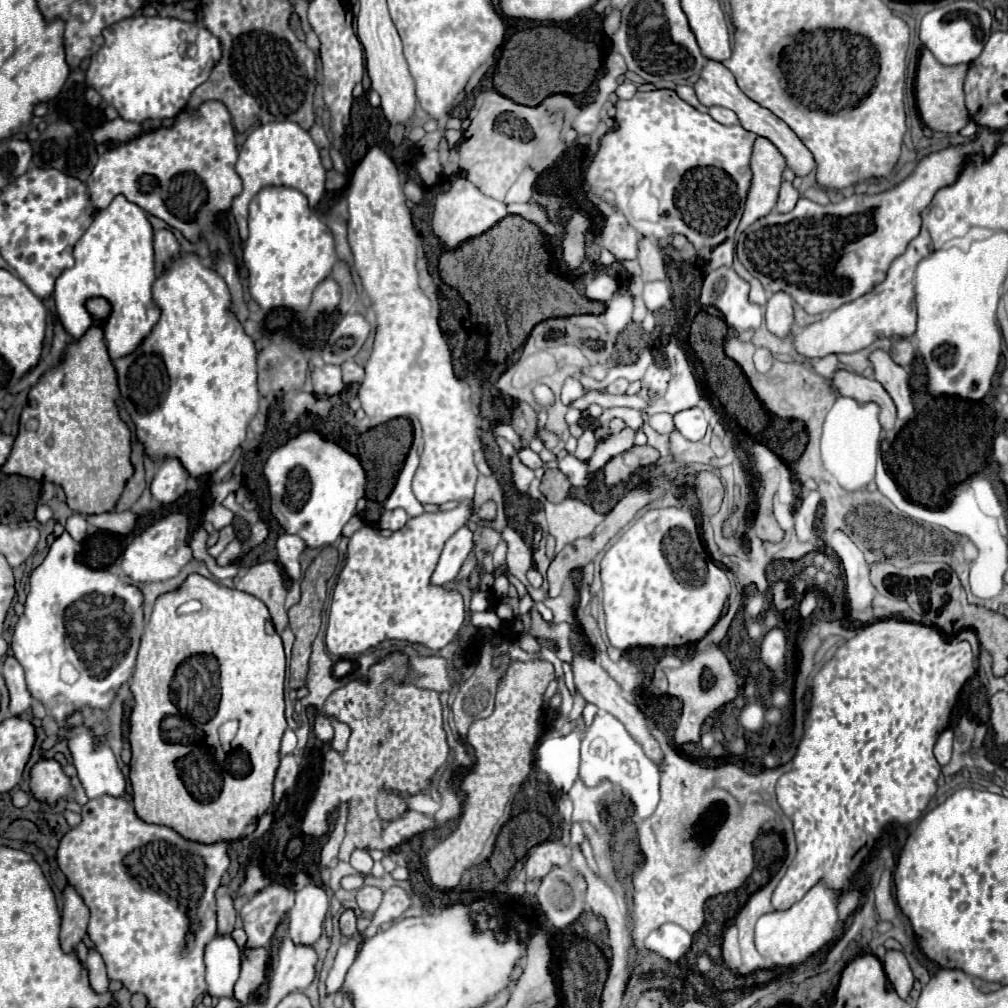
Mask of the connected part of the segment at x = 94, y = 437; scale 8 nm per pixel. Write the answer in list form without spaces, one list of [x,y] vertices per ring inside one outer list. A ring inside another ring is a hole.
[[[91,298],[87,302],[87,310],[95,318],[95,326],[77,342],[67,346],[65,360],[47,370],[39,384],[29,392],[29,406],[21,412],[21,428],[15,438],[13,450],[3,466],[5,474],[19,474],[39,482],[55,482],[63,486],[67,504],[73,512],[79,514],[103,514],[113,512],[115,504],[125,488],[125,482],[133,474],[133,466],[129,460],[131,454],[131,432],[125,422],[119,418],[115,398],[119,396],[115,368],[111,368],[111,360],[107,356],[107,348],[103,342],[103,330],[97,328],[99,320],[109,314],[109,302],[105,298]]]

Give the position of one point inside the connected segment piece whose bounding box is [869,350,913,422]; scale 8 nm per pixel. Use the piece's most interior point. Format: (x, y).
(893, 378)

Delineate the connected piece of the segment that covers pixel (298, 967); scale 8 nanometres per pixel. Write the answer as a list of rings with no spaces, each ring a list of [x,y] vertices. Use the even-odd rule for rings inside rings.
[[[285,938],[277,956],[269,982],[269,998],[279,1002],[287,992],[305,990],[315,982],[317,954],[313,948],[299,948]]]

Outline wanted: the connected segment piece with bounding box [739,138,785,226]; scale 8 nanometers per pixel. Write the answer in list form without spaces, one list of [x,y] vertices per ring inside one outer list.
[[[757,138],[751,156],[753,178],[739,226],[751,226],[755,220],[759,220],[761,216],[765,216],[775,208],[783,168],[785,160],[781,152],[769,140]]]

